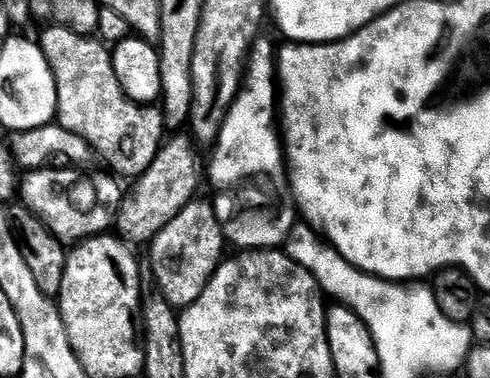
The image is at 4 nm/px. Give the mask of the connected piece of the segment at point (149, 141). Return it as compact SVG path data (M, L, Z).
M53 23L51 27L38 36L38 43L46 54L46 60L50 62L58 86L56 114L59 124L66 130L86 138L97 153L102 152L105 158L117 168L115 169L117 173L125 172L126 175L132 176L131 178L139 178L148 169L150 162L154 162L154 158L165 142L166 121L163 111L156 106L140 104L139 101L132 100L125 94L124 87L120 85L120 79L114 70L109 45L104 40L95 35L84 35L65 24Z

